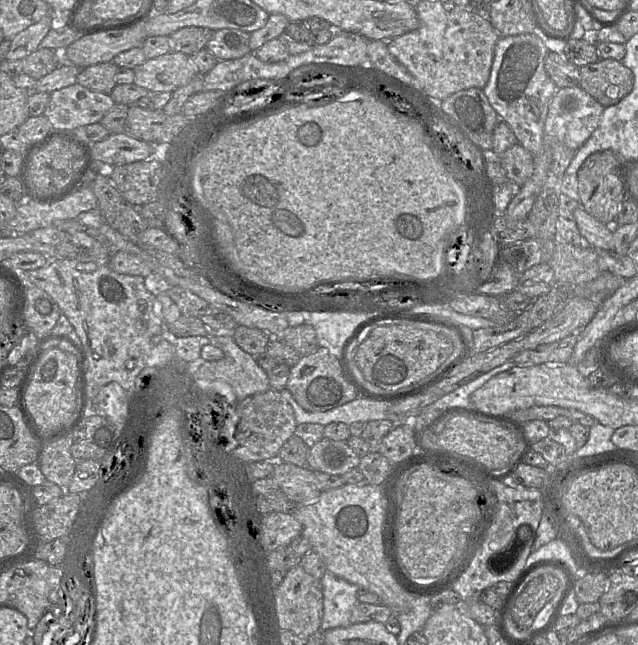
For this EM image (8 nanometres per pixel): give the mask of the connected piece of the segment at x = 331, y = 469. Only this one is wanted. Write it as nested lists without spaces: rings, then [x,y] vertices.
[[[323,437],[309,448],[306,466],[314,472],[341,476],[357,468],[360,457],[347,444],[347,441]]]

